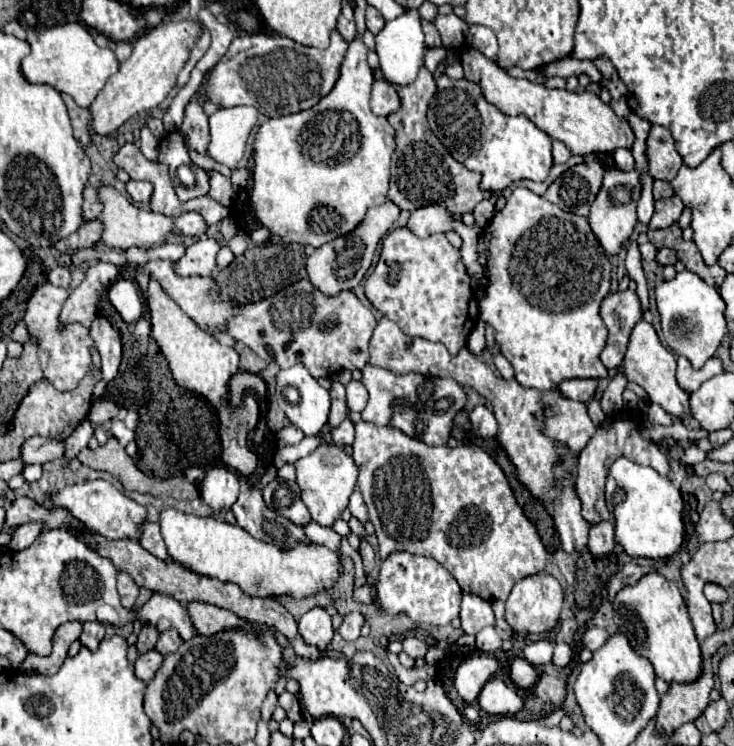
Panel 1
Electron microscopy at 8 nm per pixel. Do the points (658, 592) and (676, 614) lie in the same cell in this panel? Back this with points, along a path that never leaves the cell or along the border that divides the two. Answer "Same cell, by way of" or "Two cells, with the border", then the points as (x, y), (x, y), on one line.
Same cell, by way of (669, 603)

